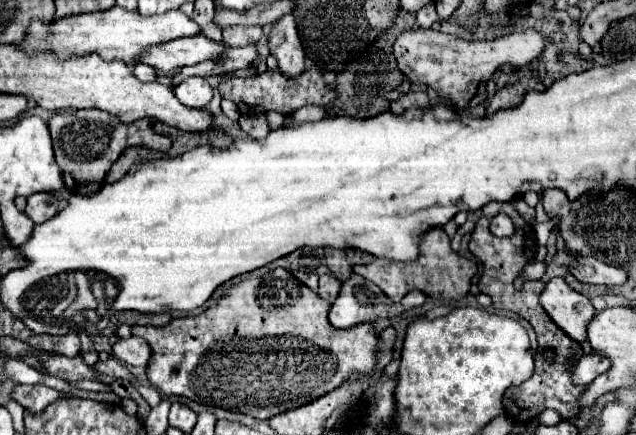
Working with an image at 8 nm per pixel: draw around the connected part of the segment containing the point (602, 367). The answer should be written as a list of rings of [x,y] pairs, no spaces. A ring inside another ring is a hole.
[[[583,353],[575,363],[569,365],[571,383],[573,385],[589,385],[597,375],[605,373],[607,369],[609,369],[609,361],[605,357]]]

